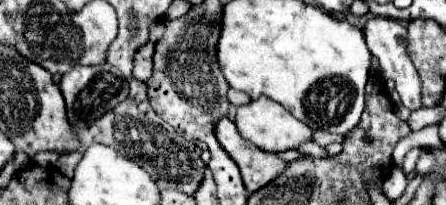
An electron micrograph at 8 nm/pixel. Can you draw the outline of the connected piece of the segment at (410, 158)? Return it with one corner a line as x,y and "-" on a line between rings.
412,147
412,149
406,153
404,163
402,163
402,171
404,171
404,175
408,175
408,173
412,173
412,171
414,171
416,161
418,161
418,157
420,157
420,153
422,153
422,149
420,149
420,147

